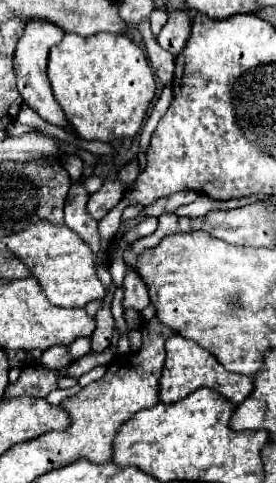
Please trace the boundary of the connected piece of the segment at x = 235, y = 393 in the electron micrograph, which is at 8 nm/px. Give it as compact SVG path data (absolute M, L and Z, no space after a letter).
M173 335L173 337L167 339L165 351L167 351L167 361L165 361L165 367L163 367L161 381L159 381L161 403L175 403L175 401L187 397L189 393L197 391L199 387L213 387L223 397L227 397L229 401L239 405L253 391L253 379L251 377L247 377L247 375L243 377L243 375L225 371L225 367L221 367L221 363L217 363L217 359L209 351L205 351L199 343L193 343L191 339L185 339L181 335Z

